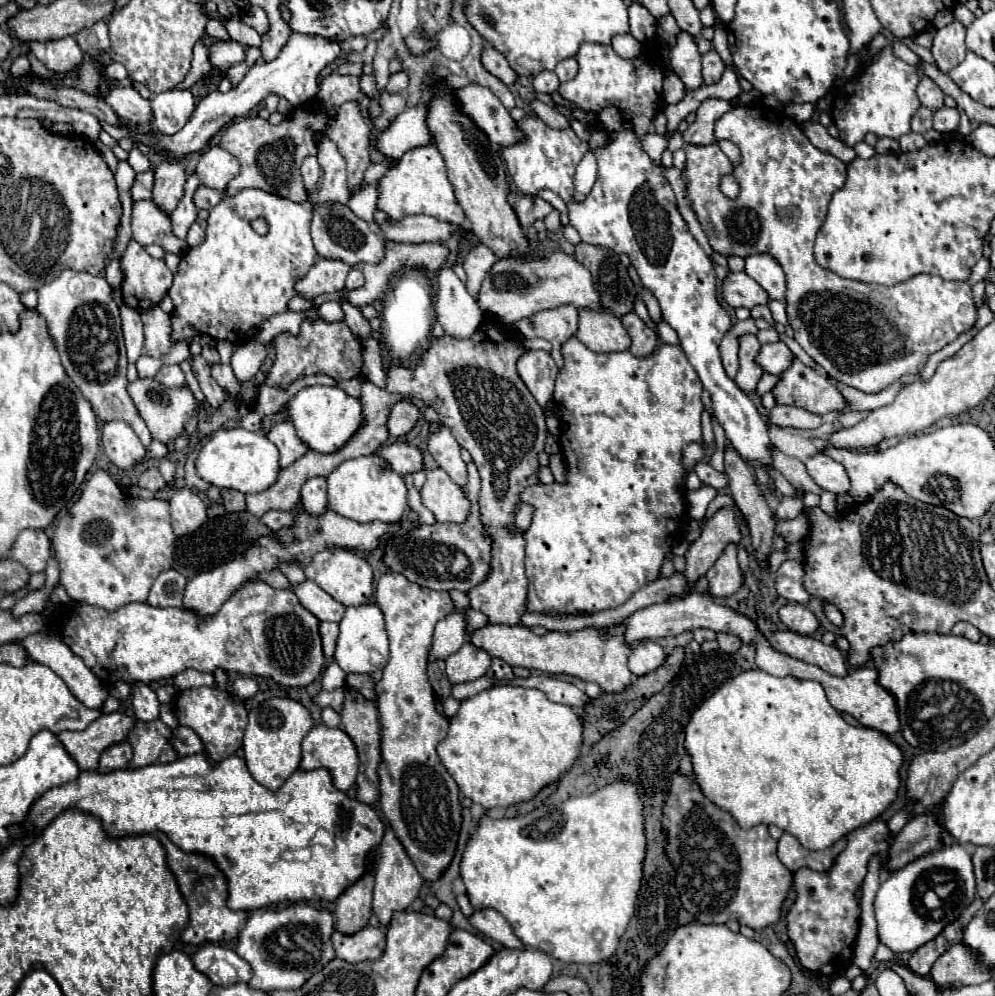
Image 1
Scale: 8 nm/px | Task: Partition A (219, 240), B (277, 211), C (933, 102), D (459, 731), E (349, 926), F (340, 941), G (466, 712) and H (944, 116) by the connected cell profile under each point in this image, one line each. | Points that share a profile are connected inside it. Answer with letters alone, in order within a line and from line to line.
A B
C
D G
E
F
H

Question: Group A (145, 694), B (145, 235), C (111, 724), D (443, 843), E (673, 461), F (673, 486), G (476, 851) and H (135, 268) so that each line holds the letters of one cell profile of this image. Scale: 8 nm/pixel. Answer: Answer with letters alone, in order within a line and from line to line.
A
B
C
D
E F
G
H

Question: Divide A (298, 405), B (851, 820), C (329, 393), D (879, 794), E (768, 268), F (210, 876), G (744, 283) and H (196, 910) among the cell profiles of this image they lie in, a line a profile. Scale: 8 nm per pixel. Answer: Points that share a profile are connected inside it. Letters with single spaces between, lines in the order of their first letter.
A C
B D
E
F H
G

